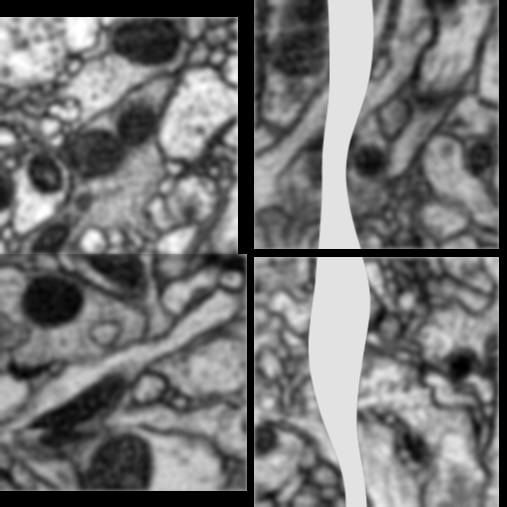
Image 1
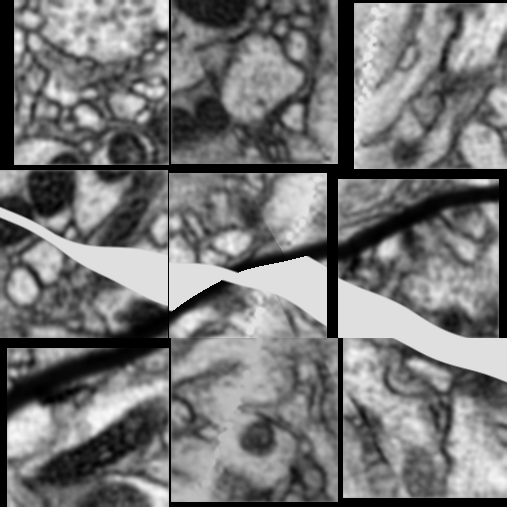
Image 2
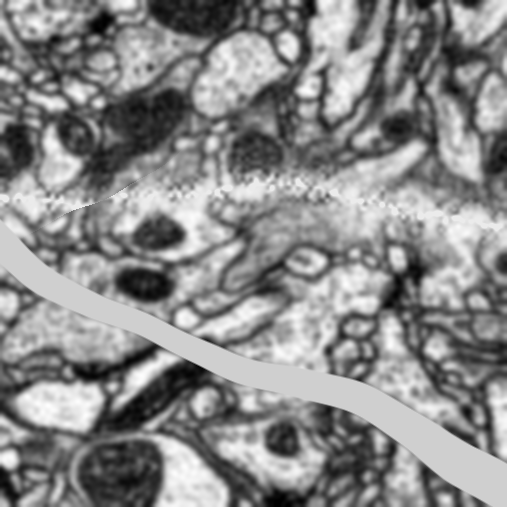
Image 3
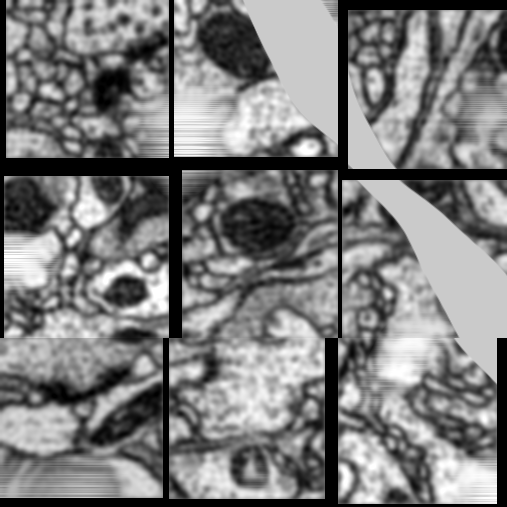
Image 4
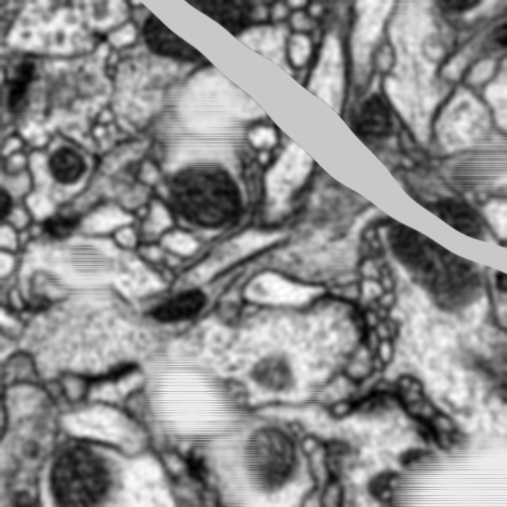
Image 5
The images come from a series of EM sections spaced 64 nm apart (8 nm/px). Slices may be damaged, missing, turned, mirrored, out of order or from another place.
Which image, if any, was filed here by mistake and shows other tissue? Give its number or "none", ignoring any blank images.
none

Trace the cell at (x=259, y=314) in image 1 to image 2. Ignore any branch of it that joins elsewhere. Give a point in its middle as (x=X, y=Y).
(x=349, y=366)

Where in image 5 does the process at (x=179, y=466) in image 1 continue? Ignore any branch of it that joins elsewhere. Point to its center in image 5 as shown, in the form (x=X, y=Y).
(x=119, y=497)

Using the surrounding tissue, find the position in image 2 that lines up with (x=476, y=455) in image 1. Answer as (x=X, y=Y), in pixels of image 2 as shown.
(x=435, y=440)

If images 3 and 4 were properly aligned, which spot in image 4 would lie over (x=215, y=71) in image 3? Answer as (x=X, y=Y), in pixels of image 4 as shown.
(x=248, y=112)

